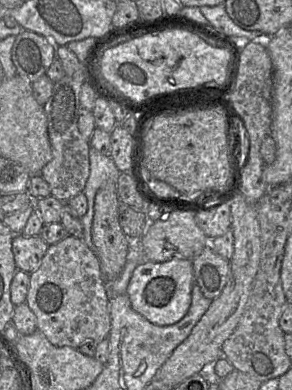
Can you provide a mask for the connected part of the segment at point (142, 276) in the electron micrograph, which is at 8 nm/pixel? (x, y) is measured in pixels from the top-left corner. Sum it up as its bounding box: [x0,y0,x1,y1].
[126,258,195,326]

